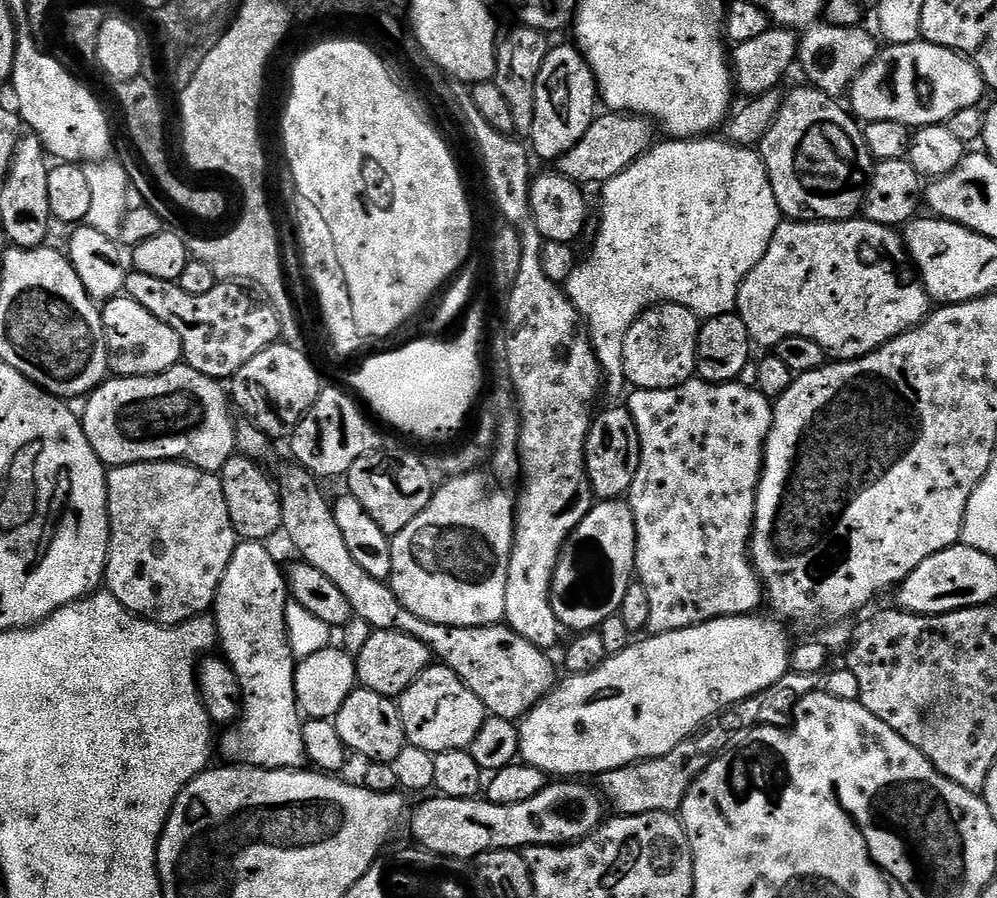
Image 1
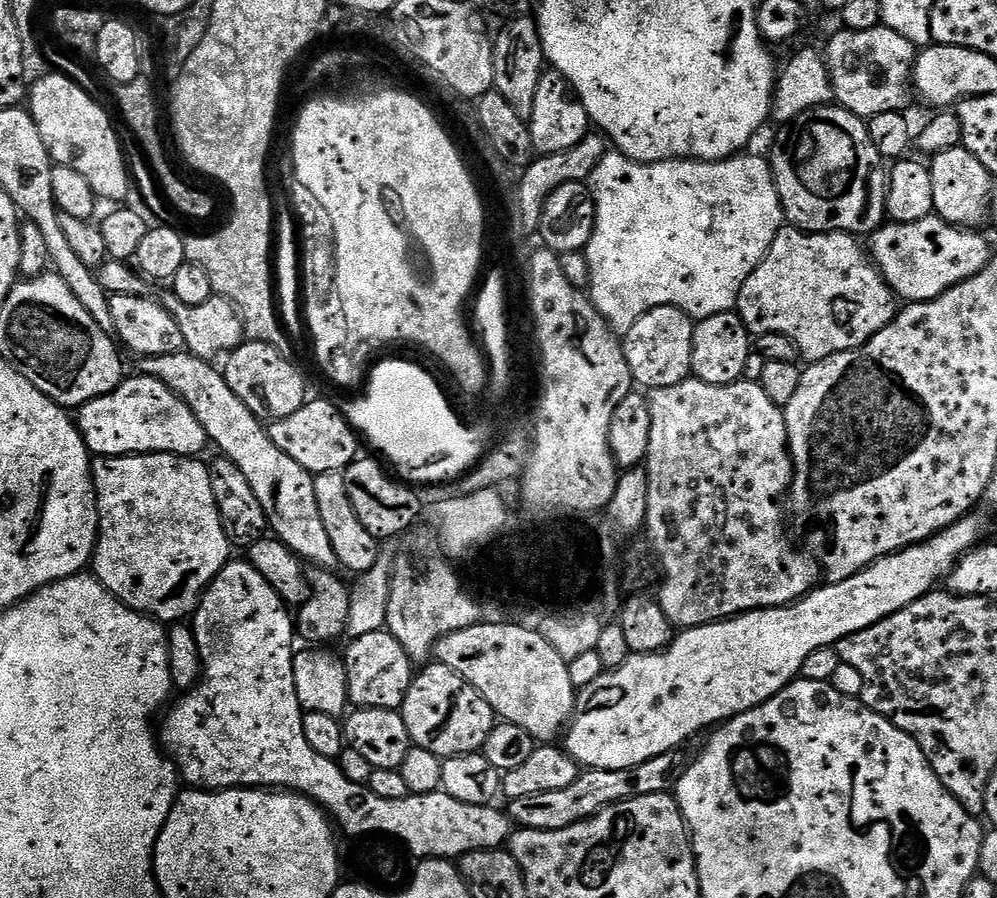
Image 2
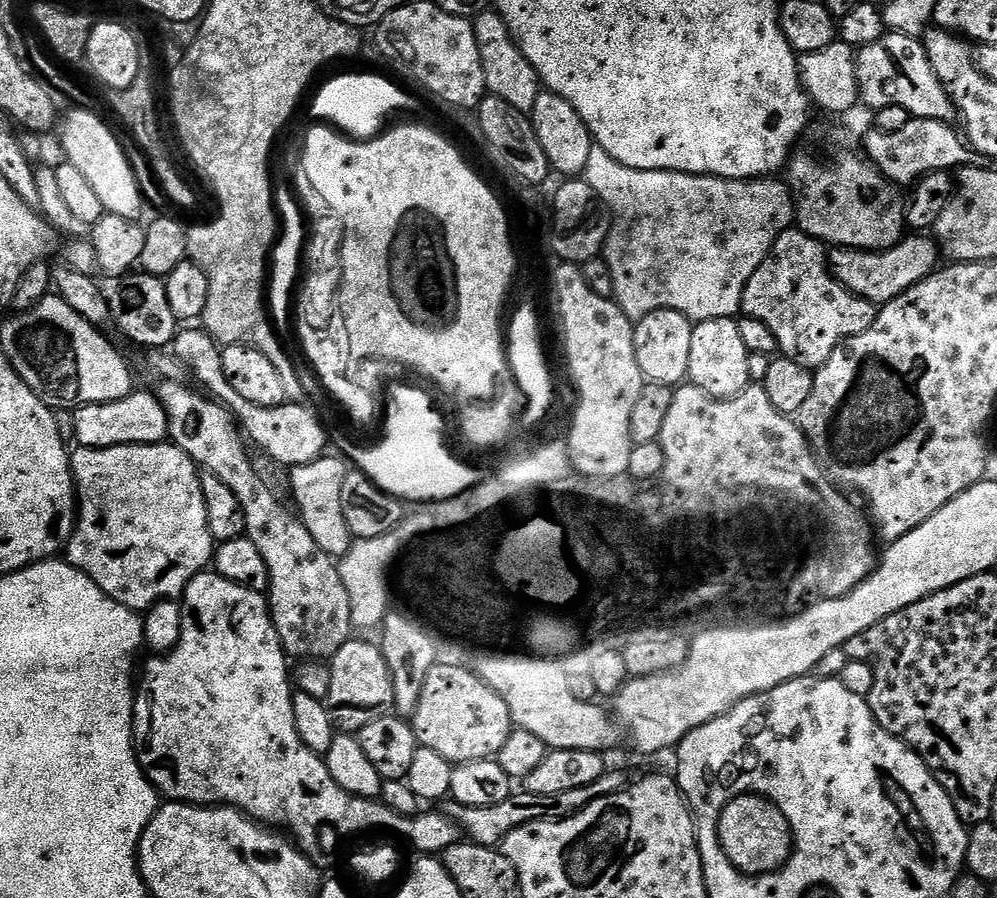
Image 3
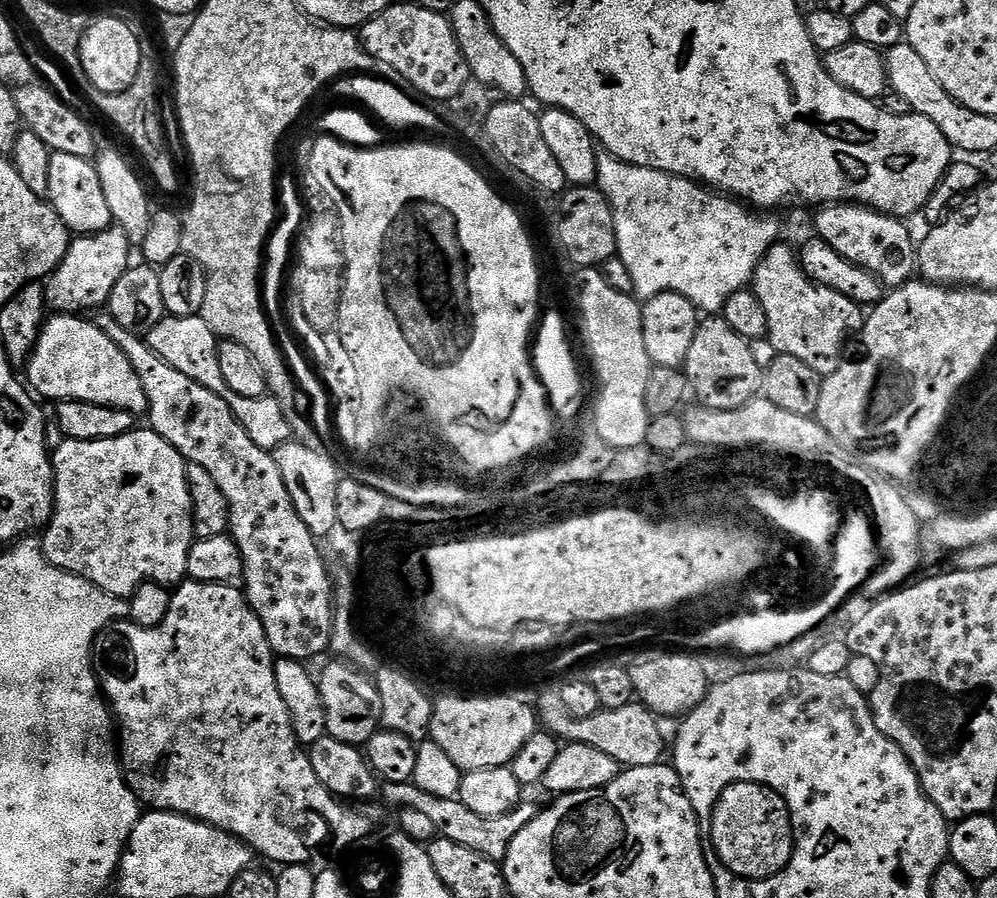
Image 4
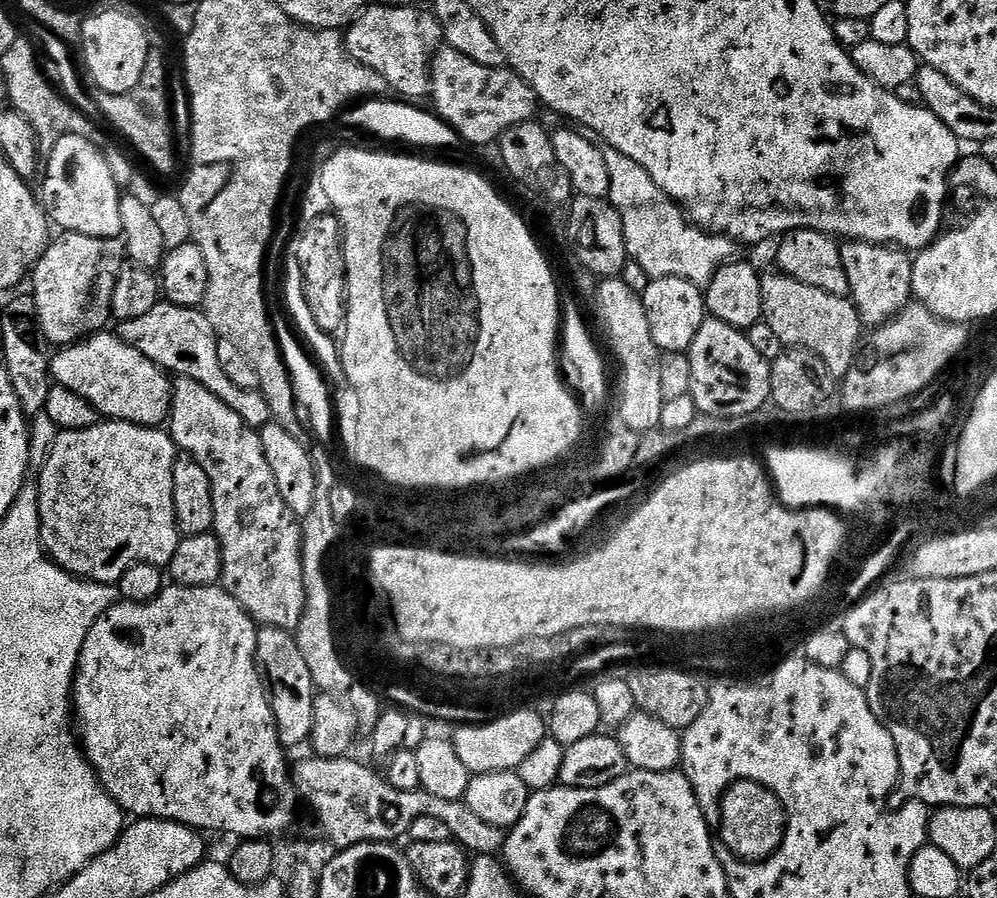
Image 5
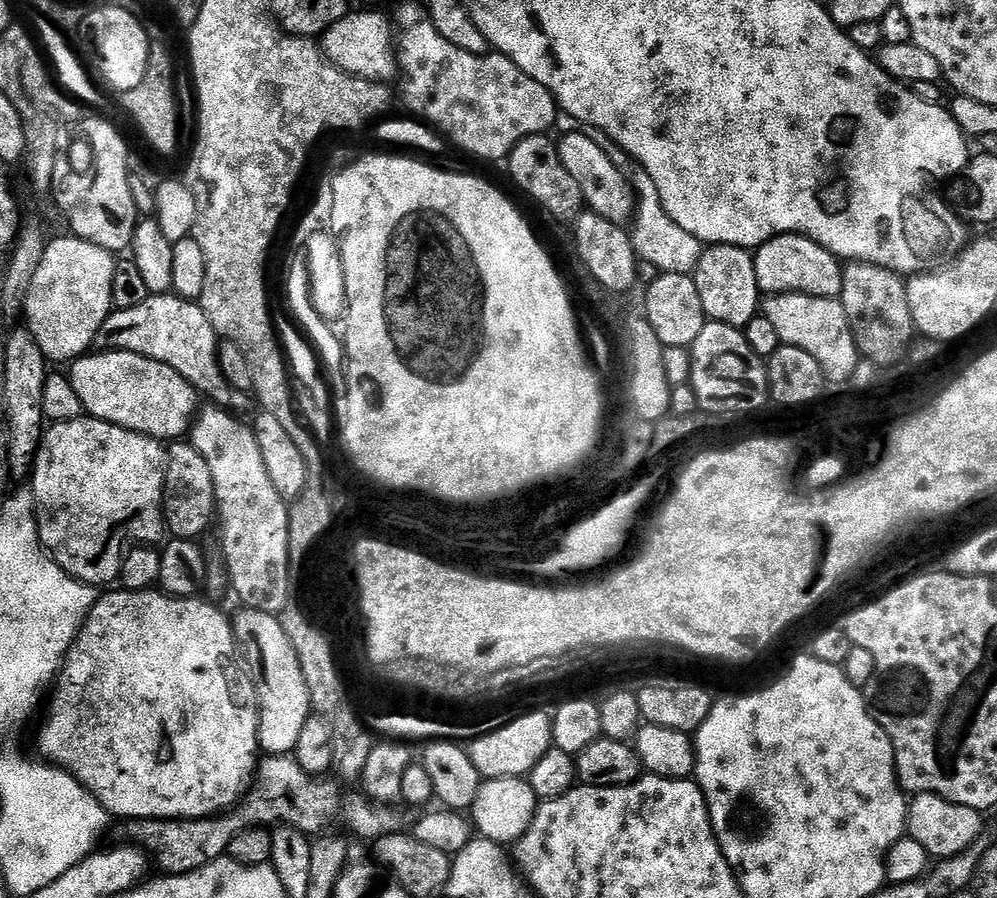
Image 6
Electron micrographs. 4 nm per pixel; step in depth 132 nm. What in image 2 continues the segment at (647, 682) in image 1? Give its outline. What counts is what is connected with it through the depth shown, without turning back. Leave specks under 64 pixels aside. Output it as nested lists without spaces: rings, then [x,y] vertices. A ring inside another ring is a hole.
[[[969,514],[962,517],[958,522],[954,522],[950,527],[943,528],[937,536],[930,537],[924,543],[915,544],[912,548],[904,548],[900,552],[895,552],[889,556],[882,557],[880,560],[875,560],[869,568],[863,568],[861,572],[854,574],[850,578],[846,578],[842,582],[838,582],[837,584],[825,583],[823,586],[813,588],[807,596],[802,597],[795,604],[787,604],[781,608],[759,608],[756,612],[742,612],[739,616],[733,616],[730,620],[717,620],[714,624],[704,624],[700,628],[690,628],[681,631],[662,652],[633,654],[628,657],[628,661],[622,666],[605,670],[598,678],[594,678],[594,682],[590,682],[590,686],[579,689],[576,697],[576,710],[570,723],[567,725],[566,735],[563,737],[563,740],[565,740],[562,740],[563,747],[585,769],[597,768],[598,770],[626,770],[627,768],[638,766],[650,758],[658,758],[658,754],[666,754],[667,752],[679,749],[683,745],[680,743],[683,740],[690,739],[695,732],[700,732],[703,728],[709,727],[708,729],[711,729],[713,726],[719,726],[724,721],[732,719],[733,716],[742,714],[751,708],[756,708],[760,704],[765,704],[771,696],[778,695],[786,685],[791,684],[793,680],[800,676],[802,662],[806,662],[806,658],[810,658],[810,654],[814,654],[814,650],[831,648],[842,638],[846,638],[858,630],[866,630],[870,626],[882,622],[882,618],[886,618],[890,614],[894,614],[898,610],[910,606],[916,600],[927,596],[929,592],[933,591],[939,585],[936,583],[939,580],[941,583],[947,577],[948,573],[955,568],[957,560],[964,553],[971,552],[973,548],[981,543],[981,540],[980,520],[976,517],[976,514]]]

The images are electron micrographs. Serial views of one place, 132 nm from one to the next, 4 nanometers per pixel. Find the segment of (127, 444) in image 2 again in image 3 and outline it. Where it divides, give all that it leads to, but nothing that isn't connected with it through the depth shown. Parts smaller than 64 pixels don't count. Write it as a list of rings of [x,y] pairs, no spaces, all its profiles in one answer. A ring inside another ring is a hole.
[[[133,390],[121,400],[105,404],[82,404],[71,413],[72,432],[82,448],[109,448],[127,444],[162,444],[169,439],[168,415],[157,395]]]

